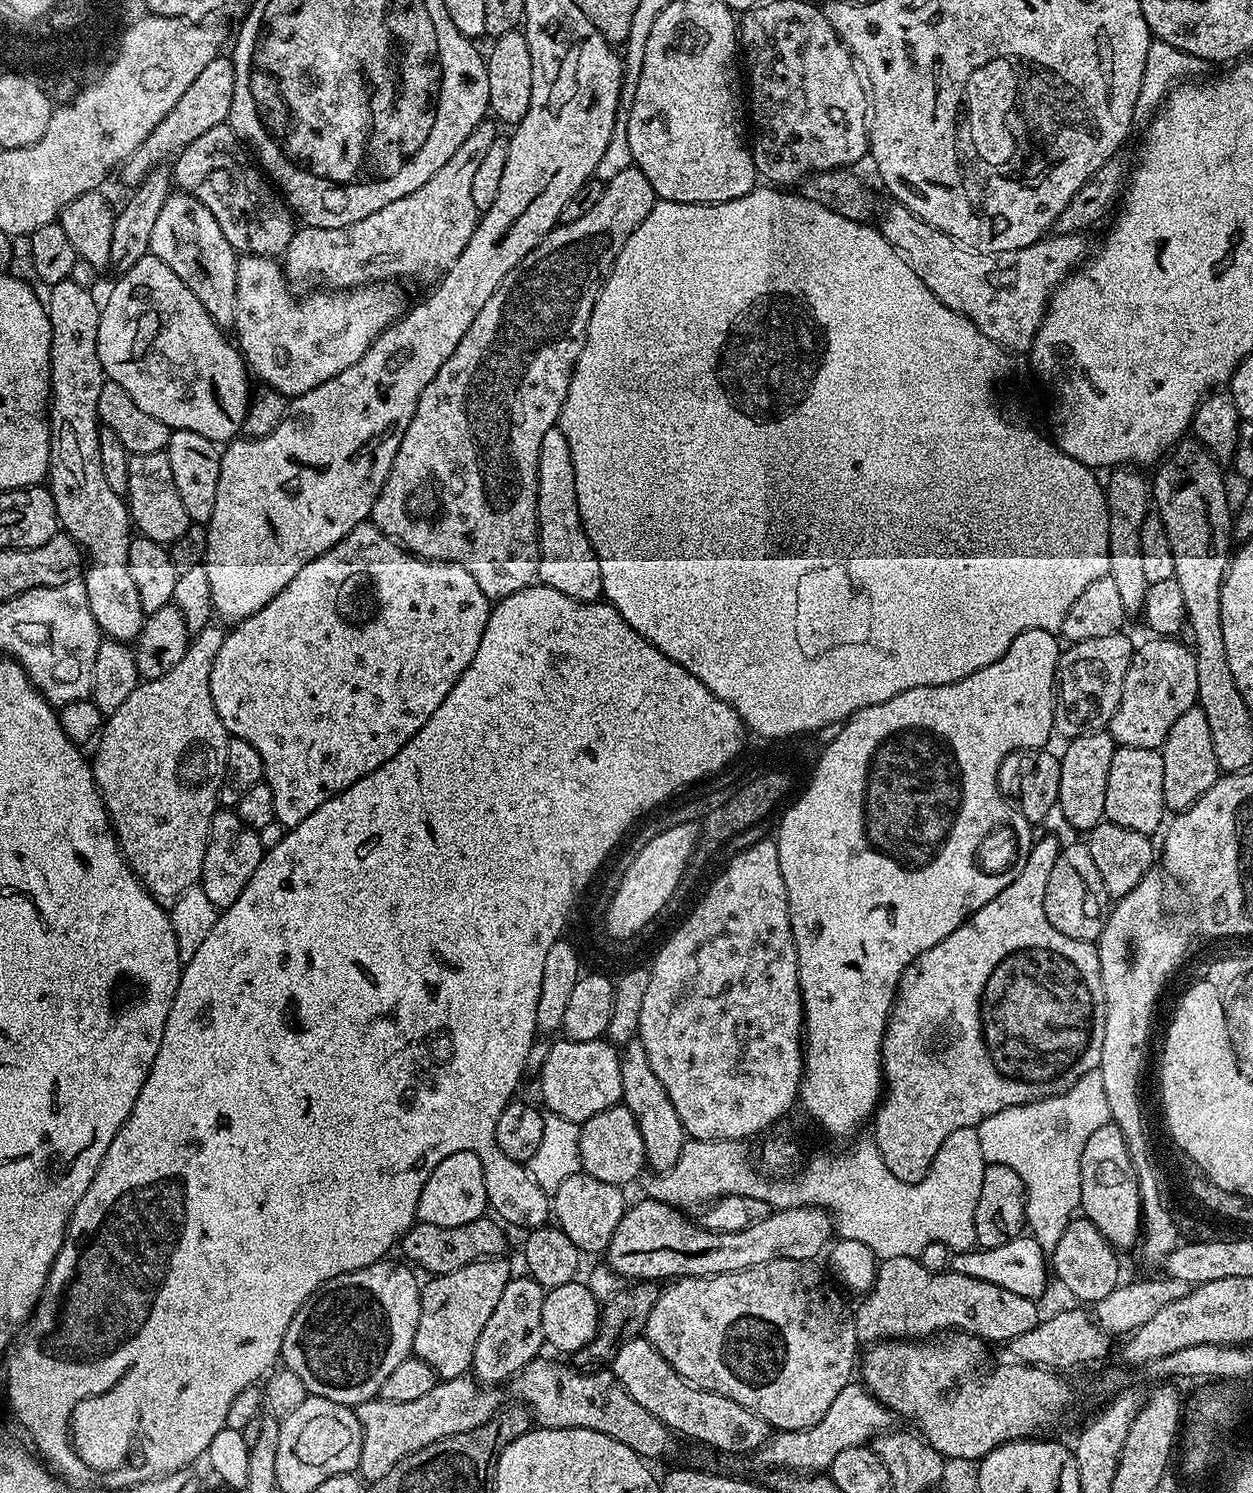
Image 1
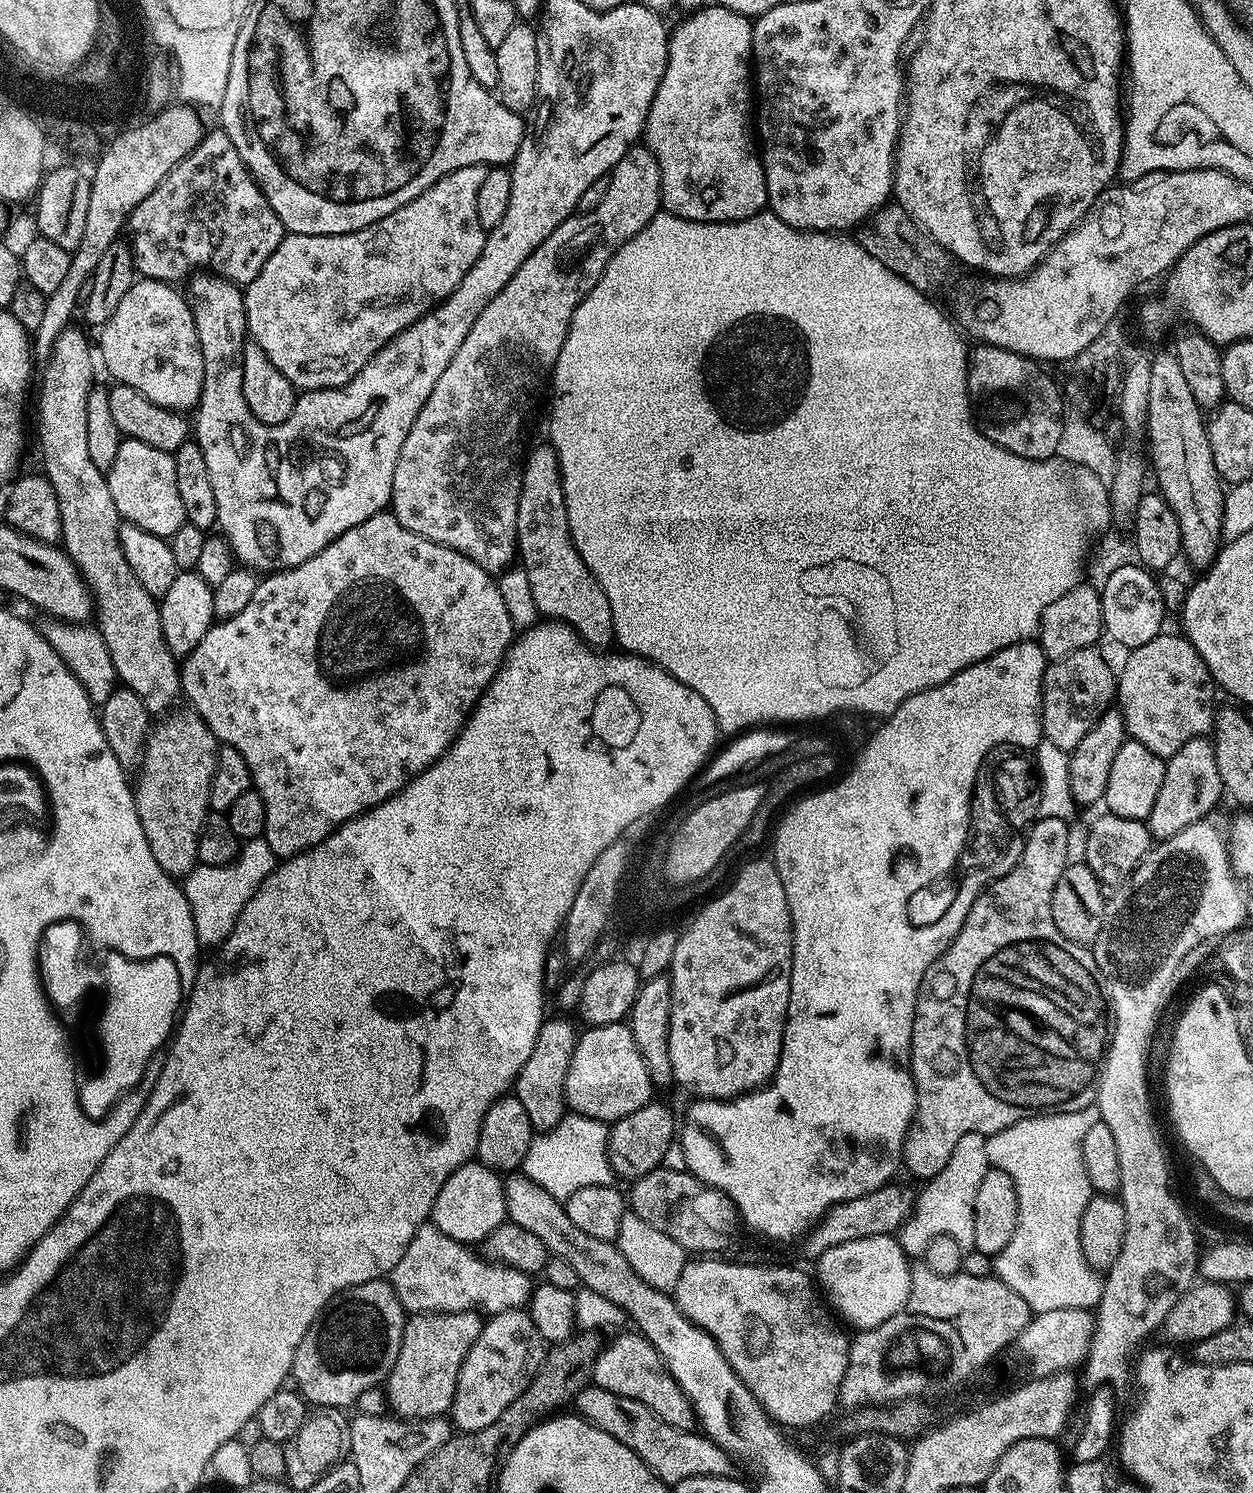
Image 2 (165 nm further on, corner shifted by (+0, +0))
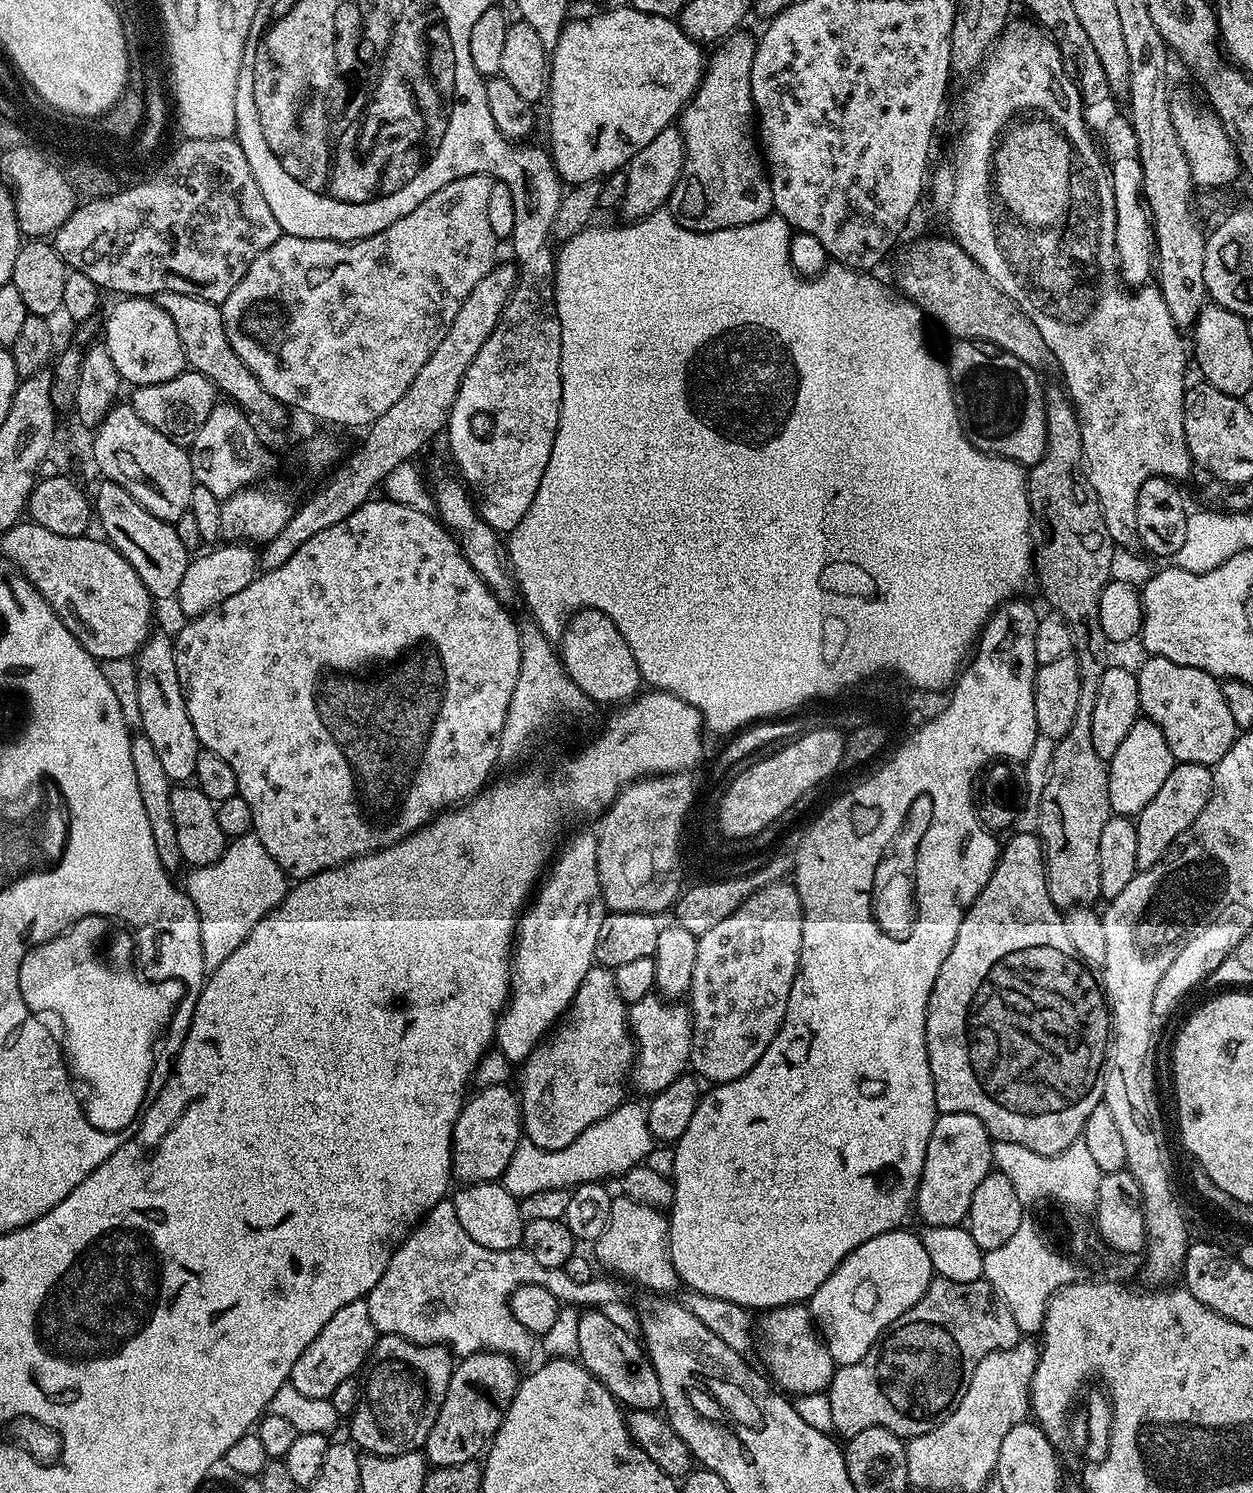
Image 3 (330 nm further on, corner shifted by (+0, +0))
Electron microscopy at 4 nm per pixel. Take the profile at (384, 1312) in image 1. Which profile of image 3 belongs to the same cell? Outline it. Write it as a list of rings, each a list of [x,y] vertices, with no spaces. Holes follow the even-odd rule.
[[[367,1299],[355,1300],[350,1302],[350,1306],[342,1306],[342,1310],[338,1310],[338,1314],[334,1314],[334,1318],[322,1326],[318,1338],[314,1338],[314,1342],[302,1350],[298,1362],[294,1362],[290,1377],[294,1390],[306,1394],[306,1398],[329,1399],[338,1382],[356,1376],[363,1369],[377,1339],[378,1333],[374,1322],[370,1320]]]

